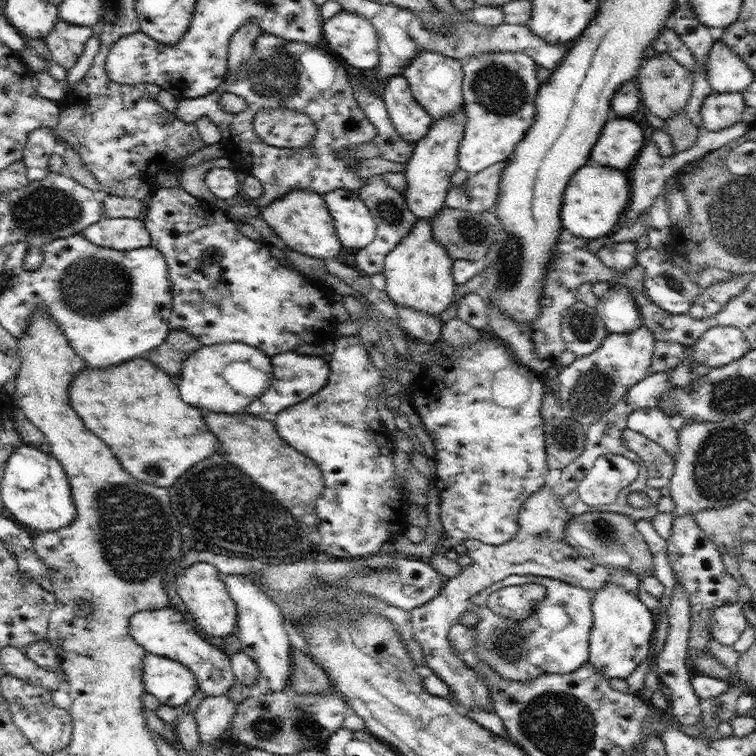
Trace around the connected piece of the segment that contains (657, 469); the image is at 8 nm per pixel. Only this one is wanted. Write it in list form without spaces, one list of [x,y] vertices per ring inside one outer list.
[[[628,427],[622,430],[622,442],[644,461],[649,486],[658,489],[668,486],[674,473],[675,458],[664,447]]]

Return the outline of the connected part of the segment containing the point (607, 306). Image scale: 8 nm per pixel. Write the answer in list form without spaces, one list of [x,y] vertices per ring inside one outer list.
[[[611,285],[595,309],[610,333],[630,334],[643,325],[634,296],[624,286]]]

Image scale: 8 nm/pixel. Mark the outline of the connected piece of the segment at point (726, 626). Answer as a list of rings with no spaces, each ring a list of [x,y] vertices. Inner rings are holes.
[[[741,602],[716,608],[710,618],[711,636],[720,644],[733,646],[748,628]]]

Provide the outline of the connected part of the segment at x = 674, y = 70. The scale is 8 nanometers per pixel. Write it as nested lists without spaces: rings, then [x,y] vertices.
[[[656,54],[654,58],[642,62],[642,66],[635,78],[641,96],[642,107],[647,108],[663,121],[668,121],[677,113],[685,111],[689,102],[694,74],[686,70],[682,64],[678,64],[672,56],[668,54]]]

